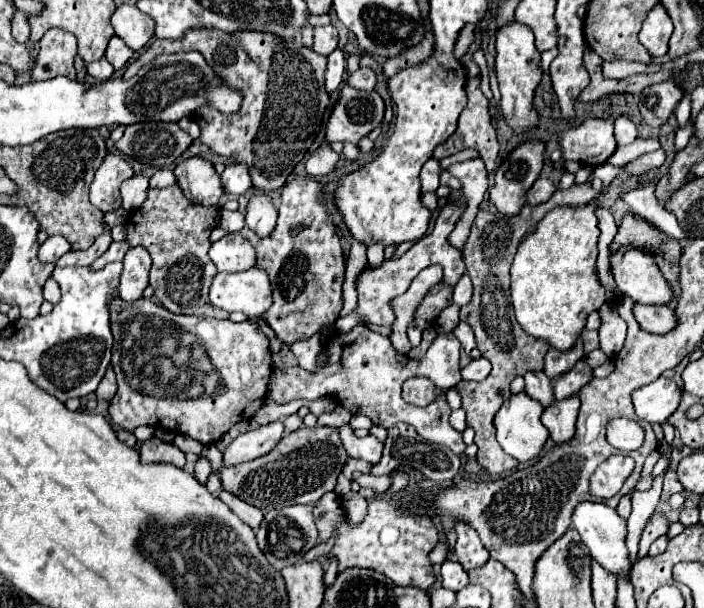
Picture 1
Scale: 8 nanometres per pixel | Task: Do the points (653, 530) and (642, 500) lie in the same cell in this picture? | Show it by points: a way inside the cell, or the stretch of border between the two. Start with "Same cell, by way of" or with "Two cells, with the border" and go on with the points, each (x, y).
Two cells, with the border (637, 560), (637, 553), (639, 550), (642, 532), (645, 530), (646, 524), (650, 521), (650, 518), (654, 515), (654, 512), (656, 512)

